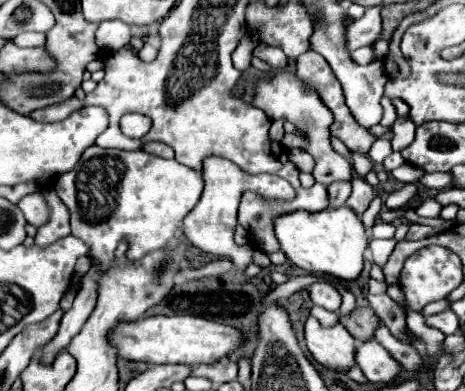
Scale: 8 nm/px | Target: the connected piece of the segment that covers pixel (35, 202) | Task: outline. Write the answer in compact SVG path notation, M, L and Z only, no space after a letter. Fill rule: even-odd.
M36 191L18 201L18 209L24 213L26 221L34 227L40 227L40 223L46 223L48 219L48 207L44 203L44 197Z

